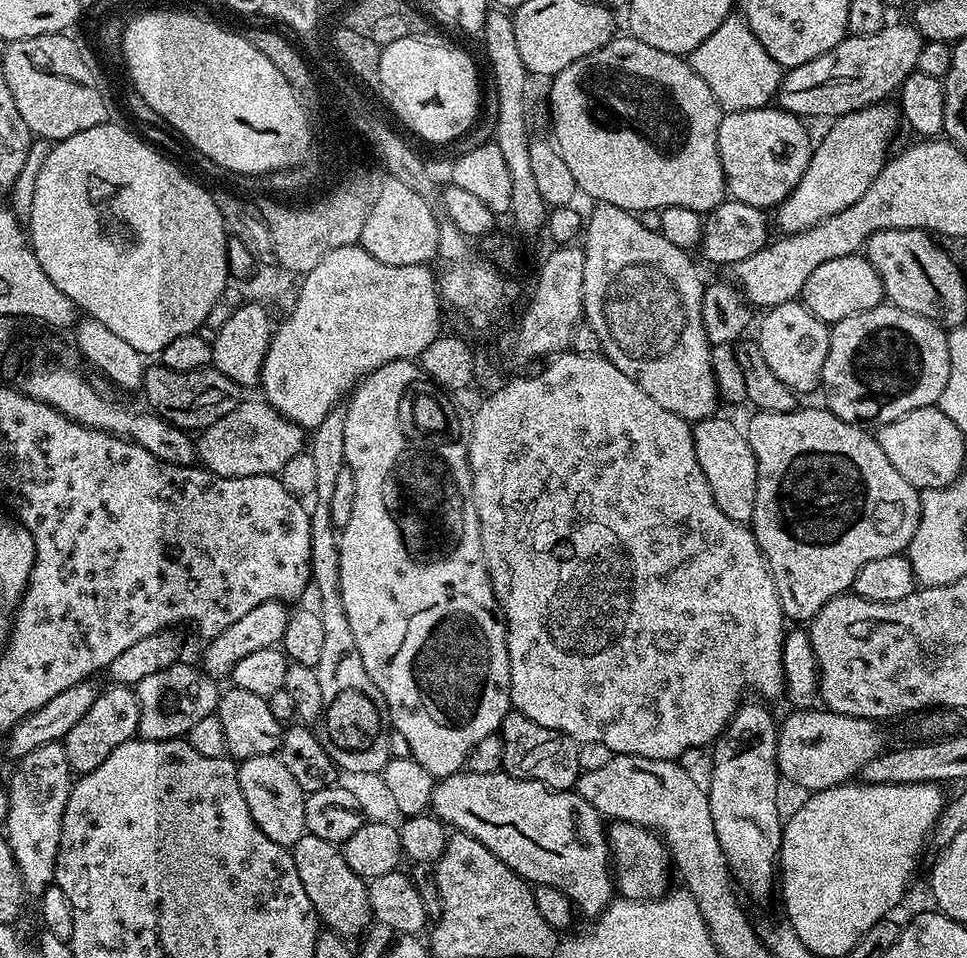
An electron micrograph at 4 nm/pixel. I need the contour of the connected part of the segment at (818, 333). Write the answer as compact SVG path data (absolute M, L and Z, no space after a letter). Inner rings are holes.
M796 300L767 309L761 316L764 317L760 320L760 333L755 333L754 339L760 345L762 358L766 358L766 366L798 394L812 392L815 388L817 391L821 387L822 366L826 366L830 346L829 325Z

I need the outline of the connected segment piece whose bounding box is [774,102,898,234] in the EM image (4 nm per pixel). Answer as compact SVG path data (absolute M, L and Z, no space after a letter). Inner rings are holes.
M888 102L872 104L858 112L837 116L829 123L832 125L828 133L813 147L806 174L802 174L798 186L794 186L791 194L775 209L774 224L781 228L781 233L806 230L846 210L846 206L854 206L854 202L870 190L870 182L878 178L890 159L888 143L896 132L896 120L898 124L897 109L890 105Z

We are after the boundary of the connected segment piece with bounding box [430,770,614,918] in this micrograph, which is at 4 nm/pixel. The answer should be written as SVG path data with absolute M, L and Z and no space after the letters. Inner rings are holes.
M461 770L455 772L452 776L437 779L436 789L432 791L430 808L438 819L444 821L449 829L457 832L465 832L466 835L473 836L475 840L482 842L482 846L489 848L502 862L506 862L506 866L513 868L519 876L523 876L525 880L531 882L533 885L545 884L546 886L558 886L558 890L562 890L562 894L566 894L566 898L570 898L572 903L576 905L576 911L581 917L588 916L587 918L595 918L612 903L614 899L614 868L610 863L606 824L600 812L594 810L590 806L590 802L586 802L586 798L582 798L575 790L547 788L545 784L539 784L533 780L523 780L522 778L509 776L503 770L494 774L474 774L467 770Z

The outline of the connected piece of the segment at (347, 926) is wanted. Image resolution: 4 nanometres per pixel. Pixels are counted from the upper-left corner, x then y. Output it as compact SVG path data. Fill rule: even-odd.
M307 834L298 838L290 851L294 866L298 866L298 878L302 878L302 886L306 886L306 898L310 898L323 927L345 938L359 937L366 926L373 923L368 886L361 876L350 870L350 866L346 866L343 851L326 842L326 838Z

